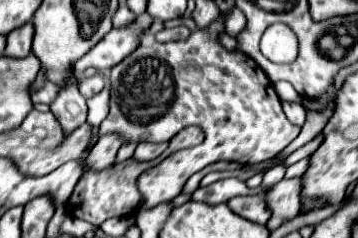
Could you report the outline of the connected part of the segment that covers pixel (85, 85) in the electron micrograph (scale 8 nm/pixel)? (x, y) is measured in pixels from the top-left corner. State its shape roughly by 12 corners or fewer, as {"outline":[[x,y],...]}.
{"outline":[[103,76],[83,78],[79,92],[91,98],[103,90]]}

